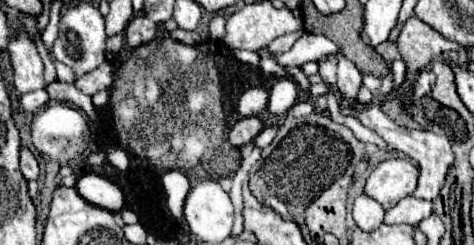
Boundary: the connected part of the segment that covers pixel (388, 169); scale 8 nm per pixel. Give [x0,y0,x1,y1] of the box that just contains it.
[365,159,417,209]

